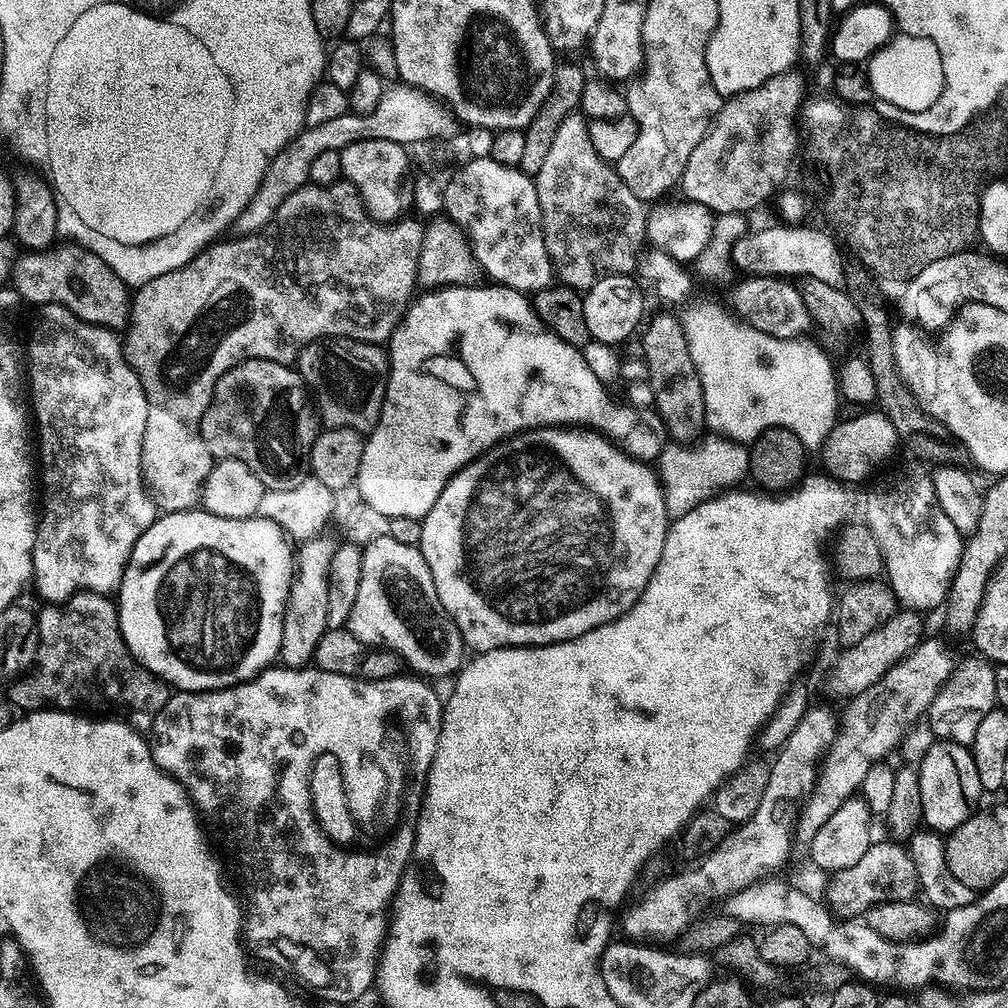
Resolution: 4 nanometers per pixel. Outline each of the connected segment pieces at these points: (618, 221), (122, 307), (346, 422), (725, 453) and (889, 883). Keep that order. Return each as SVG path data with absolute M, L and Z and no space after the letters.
M575 112L558 128L541 169L533 177L553 273L559 283L579 292L588 291L603 277L631 275L647 241L647 205L613 168L594 149L586 119Z
M60 242L55 246L17 255L10 284L23 303L25 300L35 306L57 304L86 322L113 330L123 329L128 323L129 285L118 278L97 254L75 242Z
M329 338L307 344L298 357L298 371L314 393L318 414L329 428L353 428L367 434L380 423L388 390L390 361L379 344Z
M715 434L705 435L693 446L675 442L665 444L654 461L654 471L660 478L669 517L675 518L694 510L694 506L709 499L717 490L739 485L736 483L749 475L748 453L747 447Z
M873 842L870 844L866 854L854 866L849 866L842 869L840 872L831 873L828 884L828 900L826 904L829 909L837 917L840 918L860 918L869 912L876 904L885 904L891 900L910 900L917 895L918 885L916 882L916 867L912 861L911 853L904 847L898 845L901 843L892 842L896 844L879 844Z

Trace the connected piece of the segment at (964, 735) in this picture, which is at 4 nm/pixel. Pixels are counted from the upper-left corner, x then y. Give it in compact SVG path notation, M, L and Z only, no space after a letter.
M971 654L953 667L946 683L940 687L928 708L926 719L937 739L971 745L982 718L996 706L995 665L978 654Z

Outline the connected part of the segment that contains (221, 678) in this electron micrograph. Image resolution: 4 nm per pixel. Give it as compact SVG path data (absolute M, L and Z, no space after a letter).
M189 510L157 515L156 521L138 538L122 574L122 582L118 589L122 638L134 659L173 689L181 692L213 692L232 688L235 684L244 684L247 680L255 678L259 672L277 663L282 646L284 612L288 609L288 598L292 595L297 569L298 560L294 555L294 544L289 534L259 514L250 518L218 518L203 510Z

